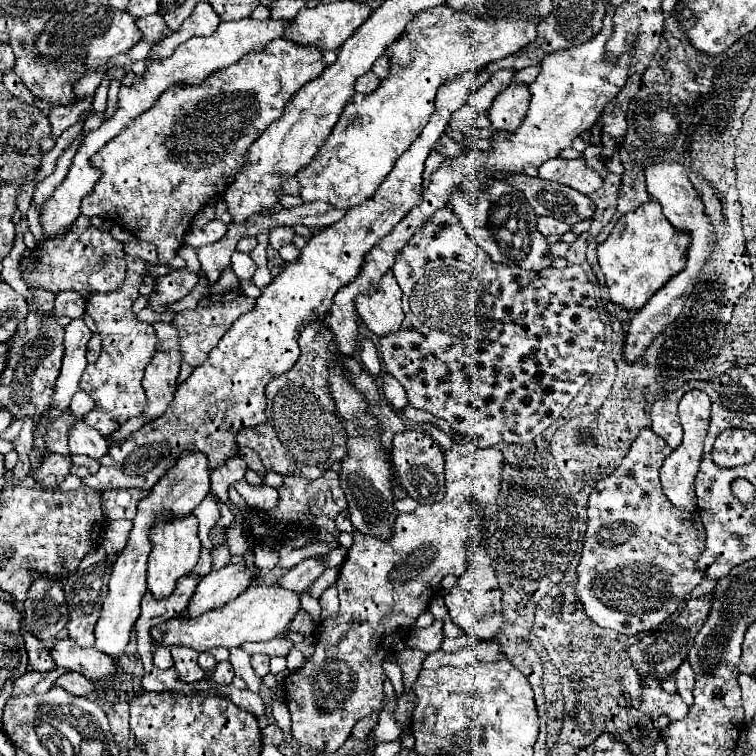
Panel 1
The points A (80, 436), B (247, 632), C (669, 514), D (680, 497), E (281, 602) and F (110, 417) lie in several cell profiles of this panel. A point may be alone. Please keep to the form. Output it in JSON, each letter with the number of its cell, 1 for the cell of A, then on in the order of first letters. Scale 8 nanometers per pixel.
{"A":1,"B":2,"C":3,"D":4,"E":2,"F":5}

